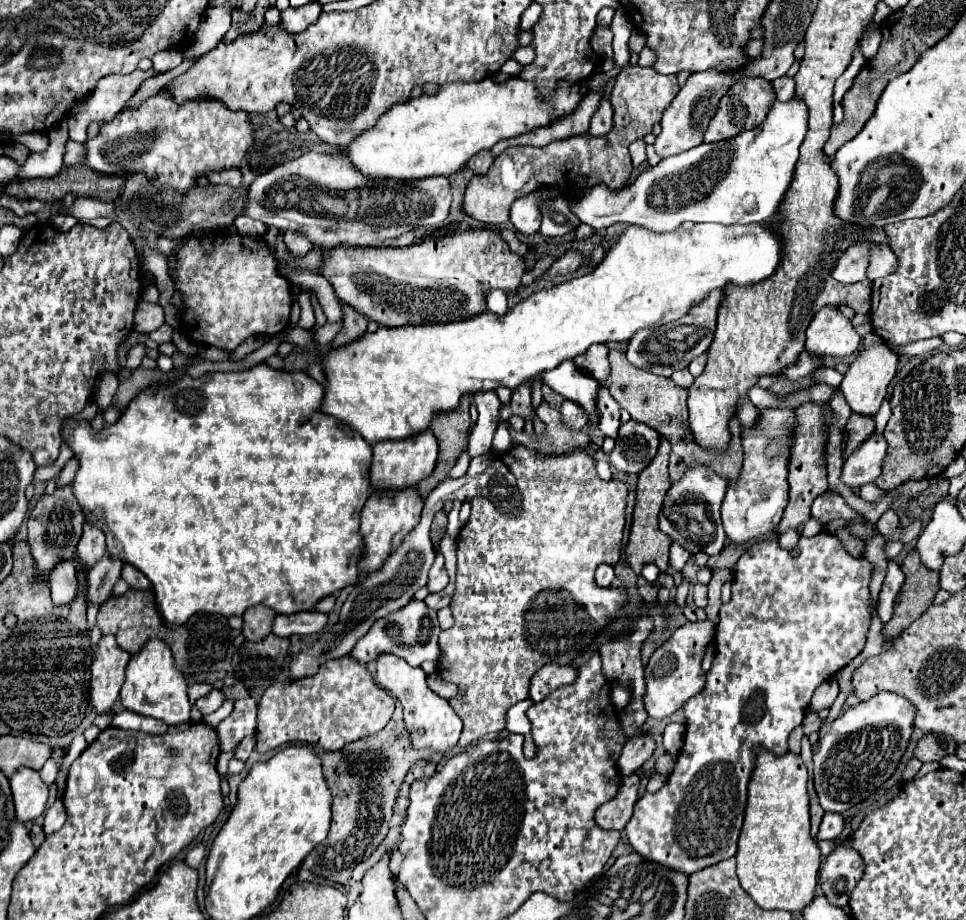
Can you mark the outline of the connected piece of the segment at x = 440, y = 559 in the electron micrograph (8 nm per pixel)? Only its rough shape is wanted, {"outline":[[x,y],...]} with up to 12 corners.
{"outline":[[438,552],[428,572],[430,592],[440,592],[448,584],[444,556]]}

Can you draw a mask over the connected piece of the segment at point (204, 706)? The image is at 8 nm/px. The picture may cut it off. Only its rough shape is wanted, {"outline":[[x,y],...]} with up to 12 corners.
{"outline":[[220,690],[198,698],[194,706],[202,714],[218,710],[224,702]]}

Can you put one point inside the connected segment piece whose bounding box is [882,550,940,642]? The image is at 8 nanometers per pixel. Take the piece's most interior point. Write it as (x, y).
(919, 588)

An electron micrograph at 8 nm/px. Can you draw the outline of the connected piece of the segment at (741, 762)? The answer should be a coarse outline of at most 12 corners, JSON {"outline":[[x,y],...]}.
{"outline":[[838,536],[734,566],[642,858],[736,856],[758,750],[854,660],[872,566]]}

